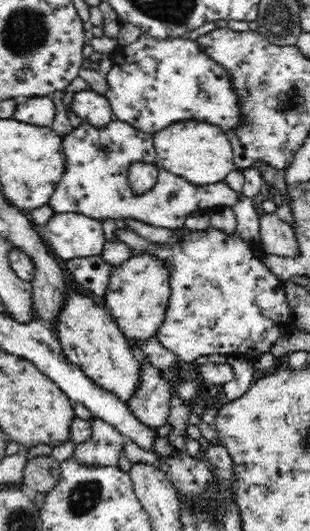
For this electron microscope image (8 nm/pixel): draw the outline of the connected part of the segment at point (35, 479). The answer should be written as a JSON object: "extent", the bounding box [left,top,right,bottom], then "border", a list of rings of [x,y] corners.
{"extent":[23,455,60,493],"border":[[[41,455],[26,463],[23,483],[37,492],[47,493],[57,485],[59,478],[60,463],[51,455]]]}

